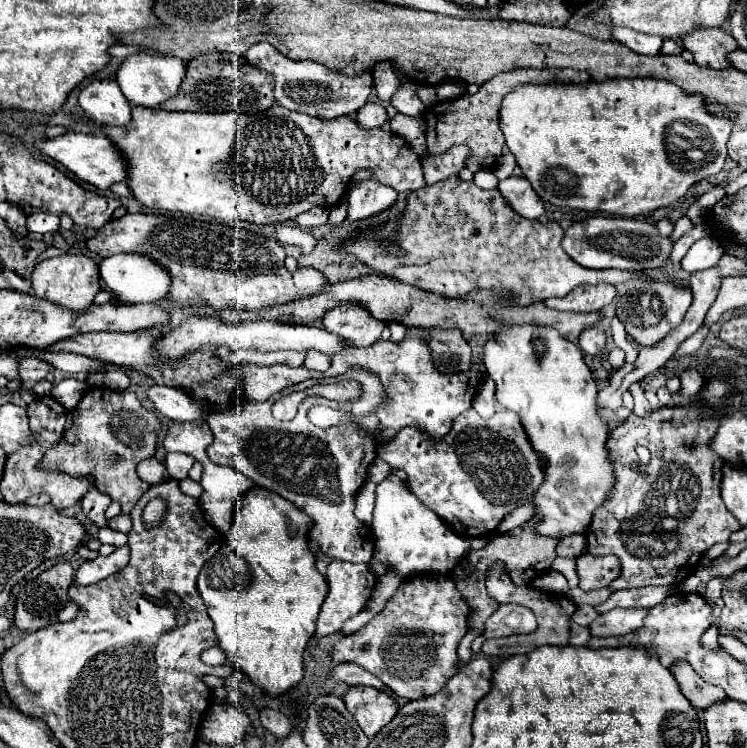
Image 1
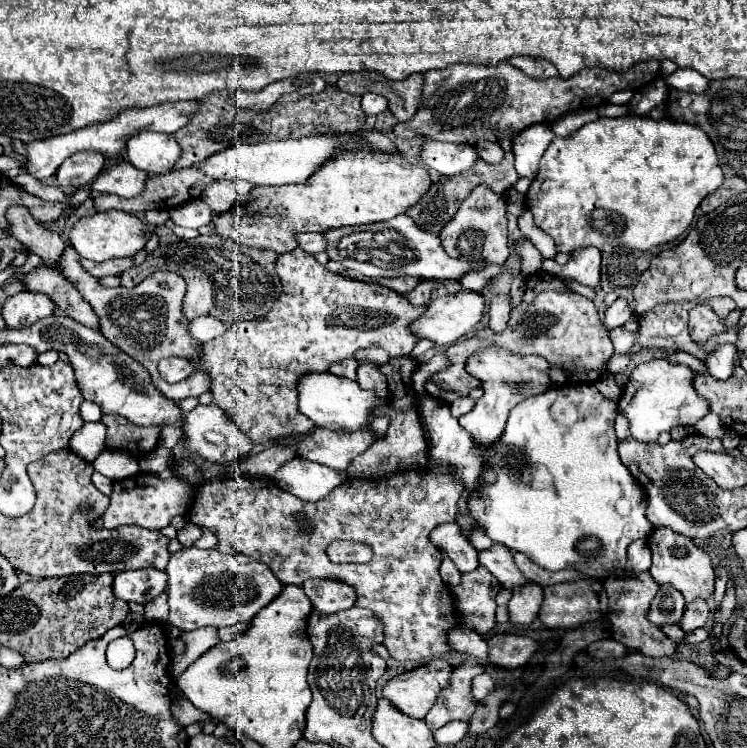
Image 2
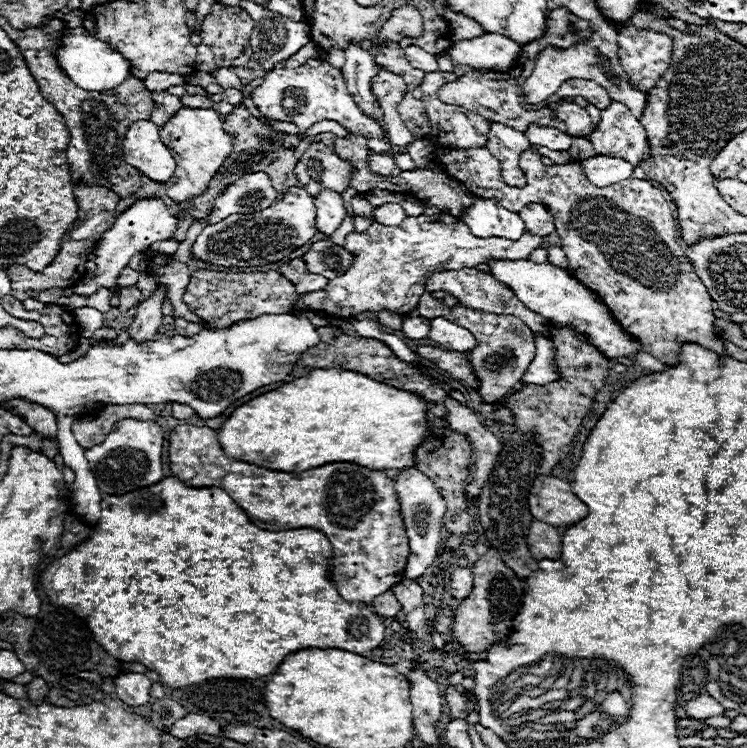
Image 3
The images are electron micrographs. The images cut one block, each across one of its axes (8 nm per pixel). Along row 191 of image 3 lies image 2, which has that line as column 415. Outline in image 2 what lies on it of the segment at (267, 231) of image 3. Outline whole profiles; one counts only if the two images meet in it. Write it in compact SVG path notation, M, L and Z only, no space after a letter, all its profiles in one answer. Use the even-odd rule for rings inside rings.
M420 282L410 294L408 294L408 300L416 306L422 306L422 304L430 304L430 290L428 290L428 284L426 282Z

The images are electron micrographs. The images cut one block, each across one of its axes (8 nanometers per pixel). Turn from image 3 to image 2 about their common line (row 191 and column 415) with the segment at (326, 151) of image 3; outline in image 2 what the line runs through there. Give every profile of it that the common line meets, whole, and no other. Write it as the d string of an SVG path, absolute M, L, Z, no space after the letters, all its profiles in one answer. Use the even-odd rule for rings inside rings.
M296 248L278 254L276 274L282 282L282 294L274 302L268 316L262 320L236 322L228 326L226 334L202 344L200 364L210 372L214 392L214 404L220 406L226 416L254 442L254 444L274 444L278 438L290 436L294 432L310 432L314 428L304 414L296 408L296 382L308 372L326 372L332 362L350 358L360 348L380 346L390 356L410 356L412 348L420 338L412 334L410 324L424 314L426 306L412 306L402 294L366 282L356 282L334 272L328 272L322 264L314 260L312 254Z

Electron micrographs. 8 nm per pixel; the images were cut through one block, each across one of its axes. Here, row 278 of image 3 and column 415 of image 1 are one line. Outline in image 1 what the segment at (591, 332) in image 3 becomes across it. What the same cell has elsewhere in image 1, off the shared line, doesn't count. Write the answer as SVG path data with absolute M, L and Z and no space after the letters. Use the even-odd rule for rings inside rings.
M390 474L382 484L376 488L376 506L374 506L374 520L372 520L372 536L374 536L374 558L386 566L386 574L392 574L400 580L410 580L420 574L452 574L452 570L460 564L464 556L468 556L470 540L458 536L454 530L440 520L440 516L432 514L418 498L408 490L408 486Z

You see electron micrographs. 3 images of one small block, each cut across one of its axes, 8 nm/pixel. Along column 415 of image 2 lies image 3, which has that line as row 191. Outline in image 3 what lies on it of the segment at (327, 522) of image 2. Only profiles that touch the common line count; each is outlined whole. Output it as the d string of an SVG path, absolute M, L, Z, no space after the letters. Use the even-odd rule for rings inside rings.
M438 148L434 160L442 164L446 174L468 186L474 196L494 198L508 210L516 212L530 202L544 204L554 218L562 250L570 260L568 272L592 292L598 292L620 326L642 342L644 352L676 366L682 344L690 342L728 358L724 342L714 330L712 298L678 242L678 226L668 202L650 180L628 178L598 188L588 182L580 162L546 166L534 148L520 154L520 168L528 178L524 188L504 184L498 174L498 160L484 148Z

